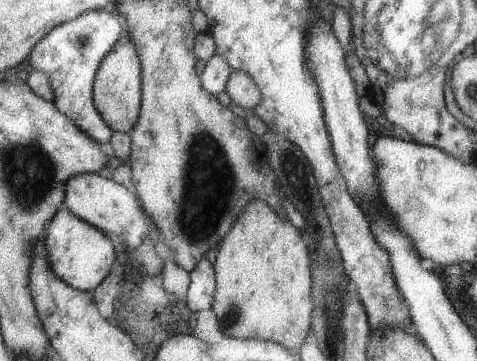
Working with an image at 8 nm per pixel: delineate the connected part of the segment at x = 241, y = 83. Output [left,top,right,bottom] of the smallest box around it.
[225,70,263,112]

